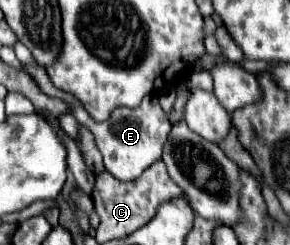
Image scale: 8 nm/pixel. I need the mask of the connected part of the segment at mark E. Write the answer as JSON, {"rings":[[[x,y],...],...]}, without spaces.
{"rings":[[[24,64],[25,71],[36,81],[40,89],[51,97],[57,97],[65,101],[75,119],[87,127],[93,133],[95,145],[103,155],[103,163],[105,169],[119,181],[133,181],[137,179],[147,167],[151,167],[155,161],[161,159],[163,153],[163,145],[167,141],[167,135],[171,131],[171,123],[167,119],[167,113],[161,109],[159,101],[155,95],[145,95],[141,105],[135,109],[127,109],[127,107],[117,107],[111,117],[107,121],[93,121],[87,113],[83,104],[76,100],[77,98],[70,94],[55,88],[47,75],[44,67],[36,64]]]}

